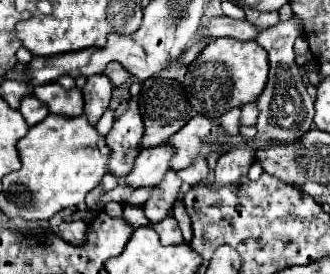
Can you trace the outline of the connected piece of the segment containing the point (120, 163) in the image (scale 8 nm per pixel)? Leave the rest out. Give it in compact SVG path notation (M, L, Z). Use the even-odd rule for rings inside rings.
M133 99L123 101L115 109L113 129L107 133L107 141L113 149L109 159L109 173L121 181L127 179L127 175L133 171L135 159L139 155L143 131L145 125L137 101Z

